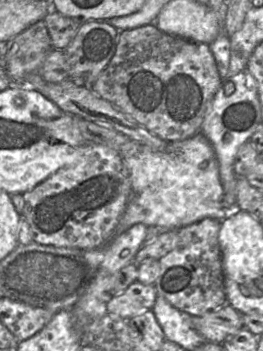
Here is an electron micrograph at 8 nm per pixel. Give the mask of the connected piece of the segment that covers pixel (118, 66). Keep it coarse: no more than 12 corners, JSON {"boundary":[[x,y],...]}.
{"boundary":[[119,32],[90,87],[171,142],[221,85],[209,45]]}

